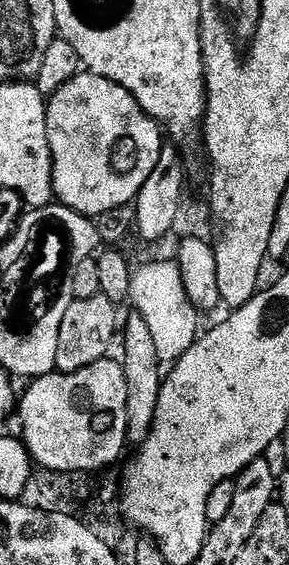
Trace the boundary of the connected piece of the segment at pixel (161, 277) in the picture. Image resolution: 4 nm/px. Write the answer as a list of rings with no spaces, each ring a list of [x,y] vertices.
[[[177,261],[148,262],[133,271],[129,301],[151,329],[156,356],[163,364],[173,364],[197,341],[199,311],[187,297]]]

